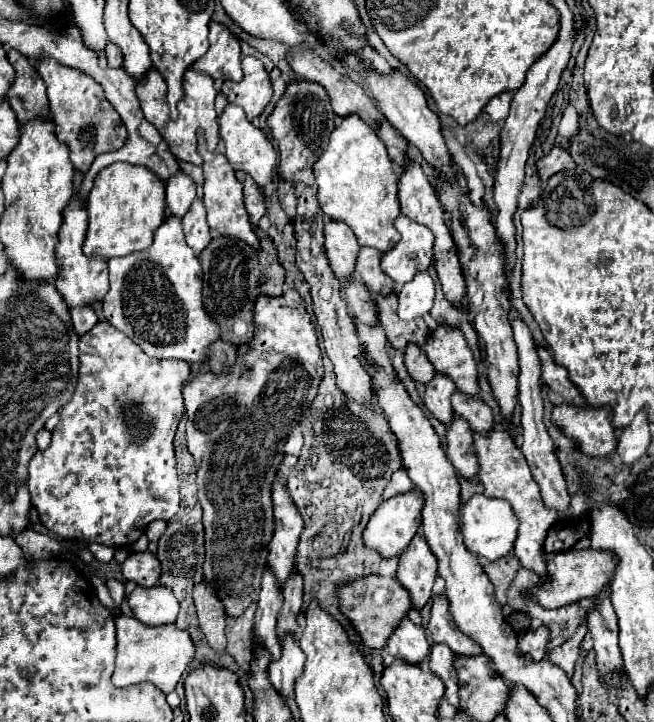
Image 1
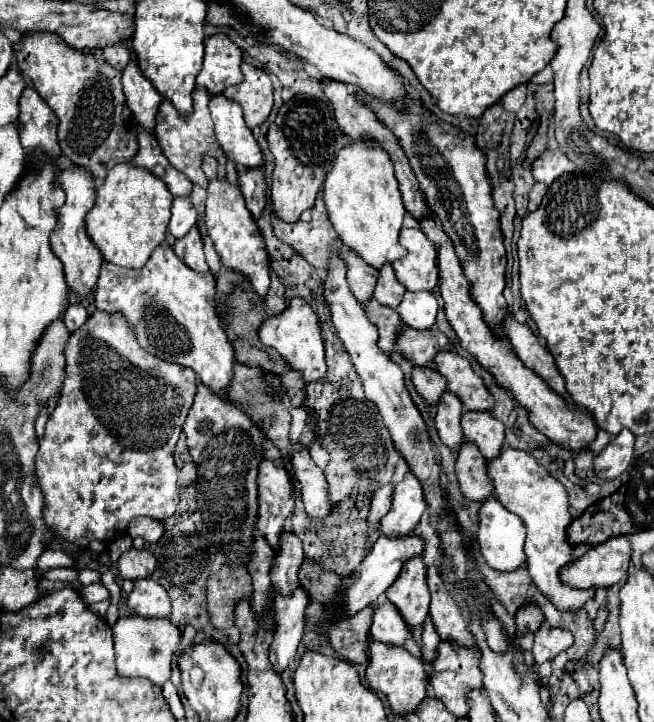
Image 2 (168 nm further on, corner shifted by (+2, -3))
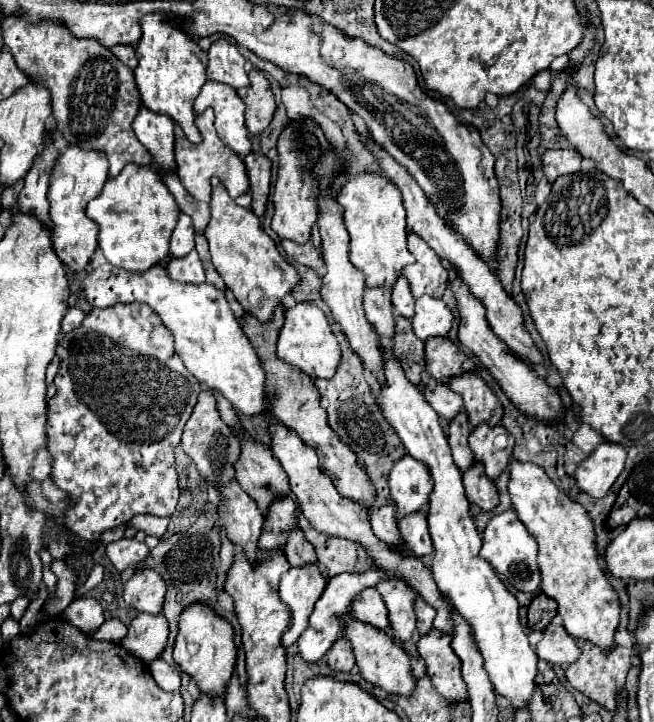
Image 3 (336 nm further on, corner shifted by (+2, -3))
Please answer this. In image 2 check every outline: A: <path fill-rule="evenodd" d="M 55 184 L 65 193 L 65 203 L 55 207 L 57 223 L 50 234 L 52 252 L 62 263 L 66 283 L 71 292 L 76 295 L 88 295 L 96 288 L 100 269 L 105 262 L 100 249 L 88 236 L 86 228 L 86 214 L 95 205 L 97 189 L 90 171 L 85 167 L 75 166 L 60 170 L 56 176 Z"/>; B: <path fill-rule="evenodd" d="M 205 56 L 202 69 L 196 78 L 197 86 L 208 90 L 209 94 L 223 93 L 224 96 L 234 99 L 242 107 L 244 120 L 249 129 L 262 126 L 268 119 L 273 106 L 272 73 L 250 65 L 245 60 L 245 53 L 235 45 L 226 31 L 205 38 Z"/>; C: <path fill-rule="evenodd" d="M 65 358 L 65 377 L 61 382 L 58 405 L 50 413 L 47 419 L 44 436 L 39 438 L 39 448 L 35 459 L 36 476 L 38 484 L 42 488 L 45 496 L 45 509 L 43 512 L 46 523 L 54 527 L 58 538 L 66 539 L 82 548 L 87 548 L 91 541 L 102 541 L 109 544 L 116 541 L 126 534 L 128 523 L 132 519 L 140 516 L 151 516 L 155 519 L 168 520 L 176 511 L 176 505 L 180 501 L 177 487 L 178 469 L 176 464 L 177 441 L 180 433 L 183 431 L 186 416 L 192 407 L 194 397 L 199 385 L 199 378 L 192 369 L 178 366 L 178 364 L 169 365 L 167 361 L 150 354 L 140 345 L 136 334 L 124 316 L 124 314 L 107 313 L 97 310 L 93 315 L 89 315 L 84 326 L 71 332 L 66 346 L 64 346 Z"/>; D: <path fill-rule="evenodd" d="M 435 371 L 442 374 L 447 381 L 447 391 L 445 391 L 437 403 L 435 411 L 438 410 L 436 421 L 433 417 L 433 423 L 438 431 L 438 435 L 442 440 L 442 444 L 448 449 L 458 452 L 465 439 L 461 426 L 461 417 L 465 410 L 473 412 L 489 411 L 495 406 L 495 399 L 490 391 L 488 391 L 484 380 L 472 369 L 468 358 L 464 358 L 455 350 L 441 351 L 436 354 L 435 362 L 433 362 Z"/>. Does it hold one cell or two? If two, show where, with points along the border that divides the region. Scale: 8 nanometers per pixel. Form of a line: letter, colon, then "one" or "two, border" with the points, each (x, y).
A: one
B: two, border (244, 59), (240, 65), (242, 79), (237, 84), (229, 85), (222, 92)
C: one
D: two, border (447, 390), (462, 403), (465, 409)

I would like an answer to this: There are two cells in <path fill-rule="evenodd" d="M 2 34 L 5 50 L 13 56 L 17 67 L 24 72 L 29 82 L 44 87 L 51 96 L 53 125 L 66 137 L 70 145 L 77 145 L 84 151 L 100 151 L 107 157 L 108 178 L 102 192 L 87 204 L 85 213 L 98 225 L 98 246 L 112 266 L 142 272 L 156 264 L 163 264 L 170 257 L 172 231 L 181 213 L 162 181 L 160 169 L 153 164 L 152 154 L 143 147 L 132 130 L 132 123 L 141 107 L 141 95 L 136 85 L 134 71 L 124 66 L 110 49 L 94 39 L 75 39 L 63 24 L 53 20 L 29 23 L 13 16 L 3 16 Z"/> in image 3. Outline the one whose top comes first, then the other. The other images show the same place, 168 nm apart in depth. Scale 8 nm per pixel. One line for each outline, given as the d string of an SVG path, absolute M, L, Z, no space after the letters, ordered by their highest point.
M3 16L2 34L5 50L13 56L17 67L24 72L29 82L44 87L51 96L53 125L66 137L70 145L77 145L84 151L100 151L107 157L108 178L117 177L127 163L136 165L153 164L152 154L143 147L132 130L132 123L141 107L141 95L136 85L134 71L124 66L110 49L100 45L94 39L75 39L63 24L53 20L29 23L13 16Z
M127 163L117 177L107 178L102 192L87 204L86 215L98 225L98 246L112 266L142 272L170 257L172 231L181 213L162 181L156 164Z

